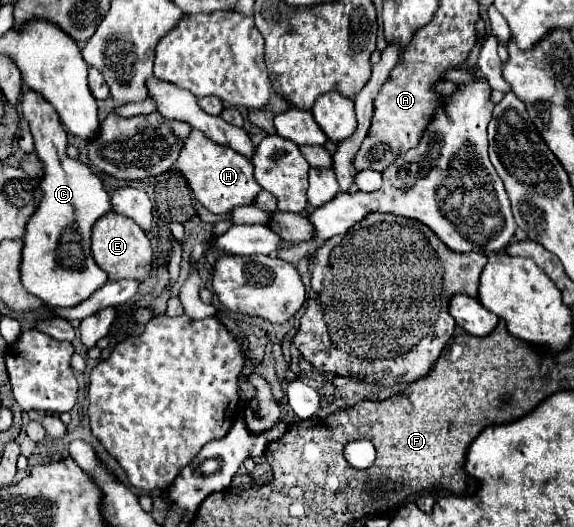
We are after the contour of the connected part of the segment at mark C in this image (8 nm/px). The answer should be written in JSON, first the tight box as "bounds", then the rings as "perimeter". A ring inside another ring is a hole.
{"bounds":[20,90,110,306],"perimeter":[[[26,90],[20,108],[34,136],[34,152],[44,166],[40,180],[42,200],[28,218],[22,238],[20,280],[30,294],[38,296],[48,306],[76,306],[108,280],[106,272],[98,268],[90,254],[90,234],[94,222],[110,210],[110,196],[100,176],[94,174],[88,164],[66,154],[68,136],[50,102],[34,94],[34,90]]]}

